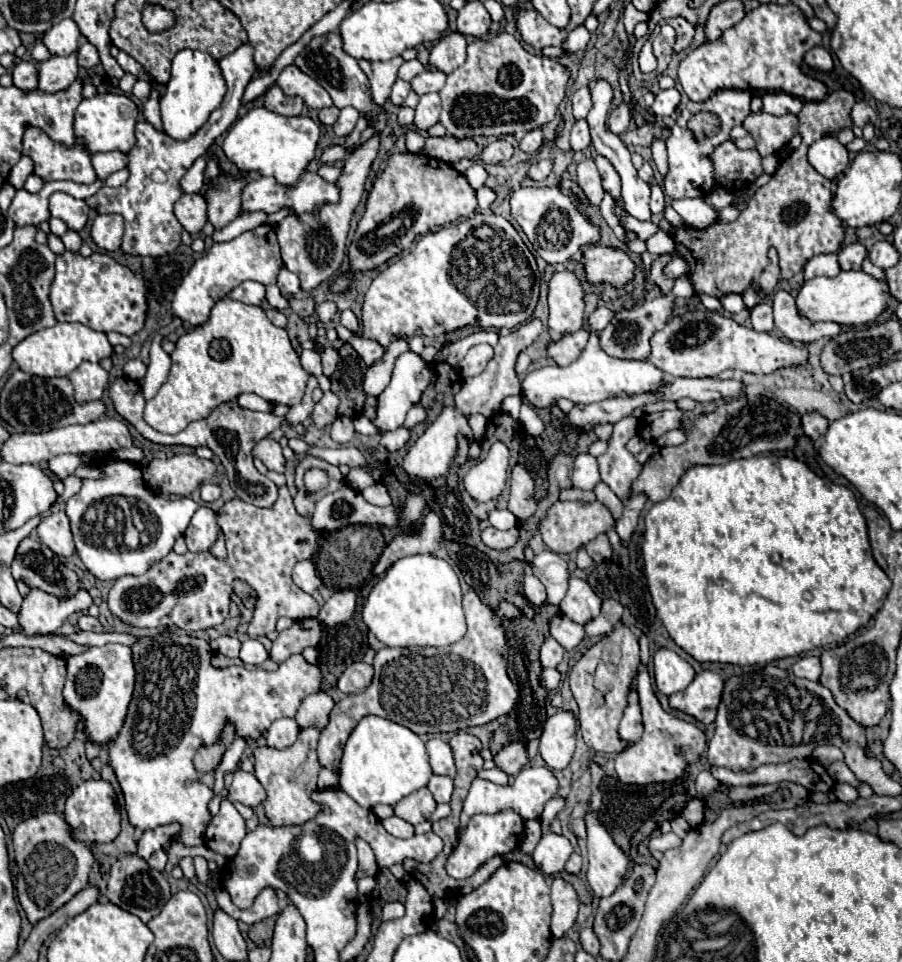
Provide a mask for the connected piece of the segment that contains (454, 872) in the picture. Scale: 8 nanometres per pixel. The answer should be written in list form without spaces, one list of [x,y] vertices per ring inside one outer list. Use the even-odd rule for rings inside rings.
[[[507,810],[507,812],[499,812],[499,814],[479,814],[473,816],[469,820],[469,826],[465,830],[465,834],[461,836],[457,848],[453,850],[453,854],[447,858],[447,874],[451,878],[469,878],[473,876],[485,862],[489,862],[495,856],[503,856],[511,850],[515,850],[519,846],[519,840],[523,838],[523,820],[519,814]]]

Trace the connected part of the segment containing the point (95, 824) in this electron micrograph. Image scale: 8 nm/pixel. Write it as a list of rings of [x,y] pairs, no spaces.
[[[87,780],[73,790],[65,804],[65,820],[73,826],[73,838],[81,842],[111,842],[119,836],[121,814],[113,798],[115,790],[107,780]]]

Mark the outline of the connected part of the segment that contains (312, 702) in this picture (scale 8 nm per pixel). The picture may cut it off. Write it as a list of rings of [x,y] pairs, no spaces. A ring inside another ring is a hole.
[[[317,692],[307,696],[301,706],[299,712],[295,716],[299,728],[309,728],[309,726],[317,726],[317,728],[325,728],[327,720],[329,720],[329,712],[333,708],[333,698],[327,692]]]

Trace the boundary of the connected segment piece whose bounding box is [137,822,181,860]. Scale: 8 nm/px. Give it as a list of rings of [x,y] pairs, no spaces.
[[[171,822],[171,824],[165,824],[165,826],[159,826],[159,828],[153,828],[153,830],[145,830],[141,840],[139,840],[139,850],[137,854],[141,858],[149,858],[155,850],[159,850],[167,840],[171,840],[173,836],[177,836],[181,830],[181,826],[177,822]]]

